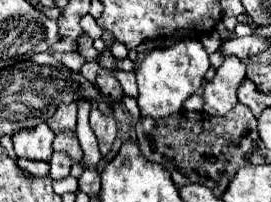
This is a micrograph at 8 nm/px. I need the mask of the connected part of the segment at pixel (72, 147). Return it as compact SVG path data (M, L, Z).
M61 130L61 132L57 132L57 134L55 134L55 140L53 140L53 148L67 152L75 162L79 162L79 160L83 158L81 146L77 144L77 136L75 136L71 130Z

